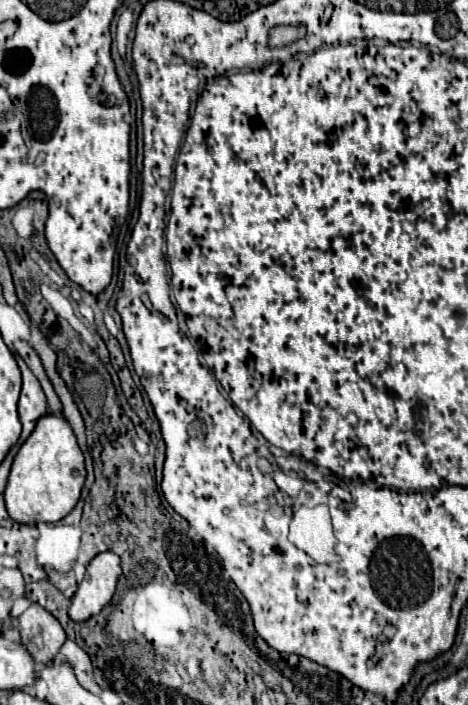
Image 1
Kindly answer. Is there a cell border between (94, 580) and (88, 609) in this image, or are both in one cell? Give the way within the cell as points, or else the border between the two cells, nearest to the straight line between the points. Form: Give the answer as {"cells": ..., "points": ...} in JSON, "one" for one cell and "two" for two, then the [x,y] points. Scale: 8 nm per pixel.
{"cells":"one","points":[[88,595]]}

